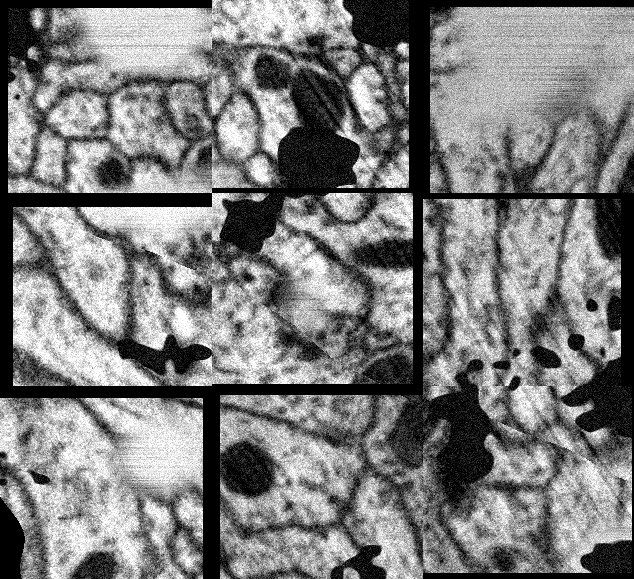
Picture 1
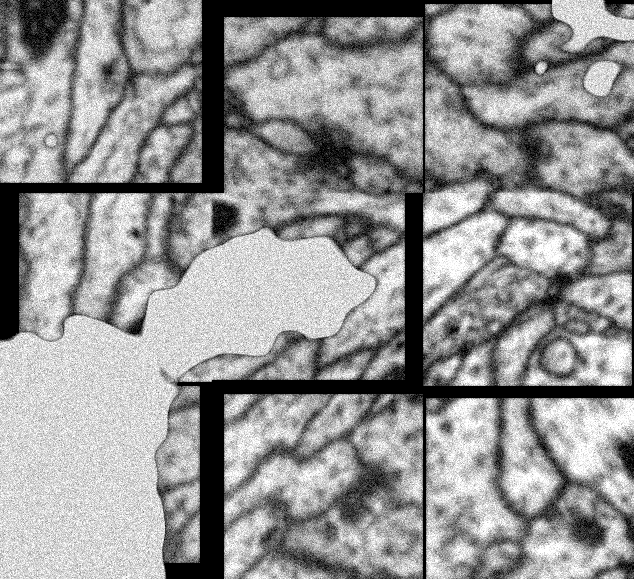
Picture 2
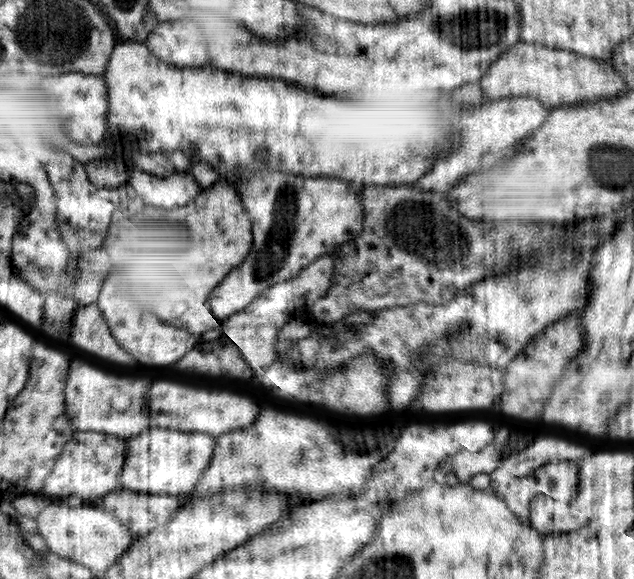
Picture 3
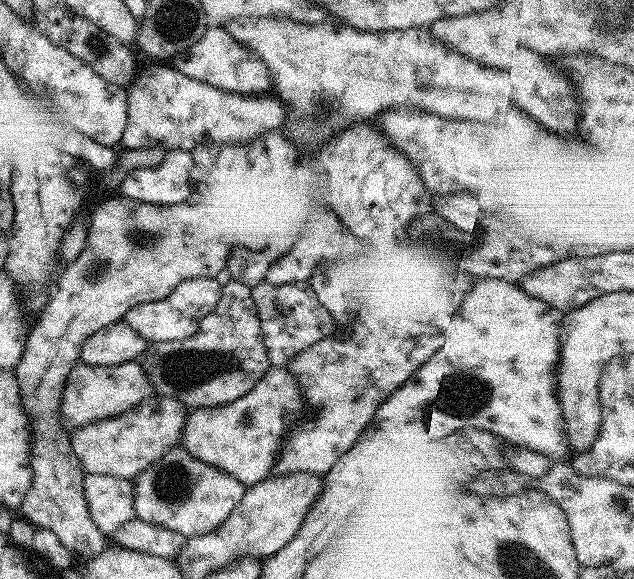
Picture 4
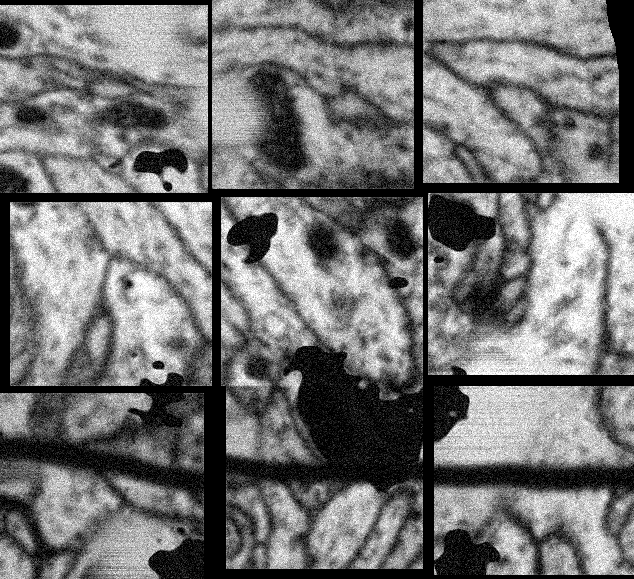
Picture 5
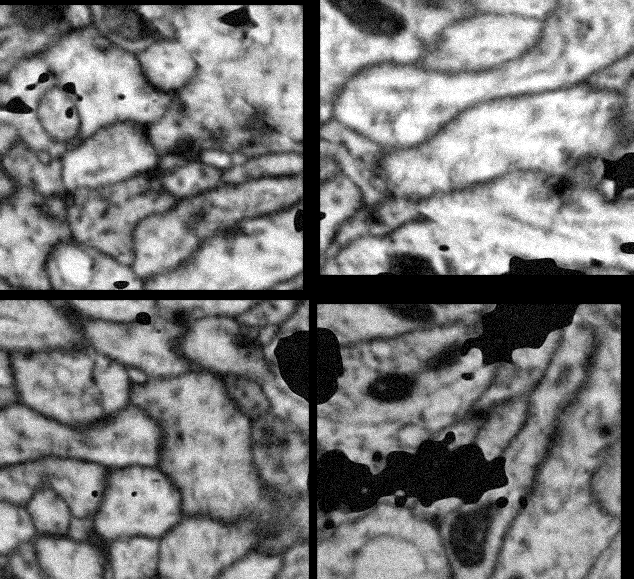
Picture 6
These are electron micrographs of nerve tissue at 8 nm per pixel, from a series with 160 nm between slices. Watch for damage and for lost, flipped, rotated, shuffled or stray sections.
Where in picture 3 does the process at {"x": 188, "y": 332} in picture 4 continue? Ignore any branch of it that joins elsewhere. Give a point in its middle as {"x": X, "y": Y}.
{"x": 153, "y": 345}

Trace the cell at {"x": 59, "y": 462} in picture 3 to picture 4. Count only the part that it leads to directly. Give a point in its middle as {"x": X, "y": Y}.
{"x": 110, "y": 501}

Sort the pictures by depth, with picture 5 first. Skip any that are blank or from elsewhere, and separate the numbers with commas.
5, 2, 6, 3, 1, 4

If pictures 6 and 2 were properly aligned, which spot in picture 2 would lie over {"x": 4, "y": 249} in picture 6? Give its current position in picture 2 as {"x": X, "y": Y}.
{"x": 619, "y": 246}

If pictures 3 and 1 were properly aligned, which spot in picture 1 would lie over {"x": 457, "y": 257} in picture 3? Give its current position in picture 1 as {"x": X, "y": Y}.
{"x": 411, "y": 451}

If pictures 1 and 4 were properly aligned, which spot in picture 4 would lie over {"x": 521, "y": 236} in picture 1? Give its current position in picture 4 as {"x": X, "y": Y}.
{"x": 309, "y": 61}

